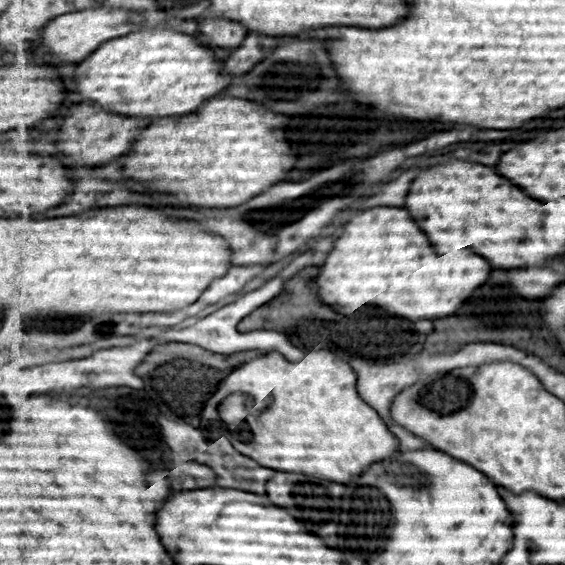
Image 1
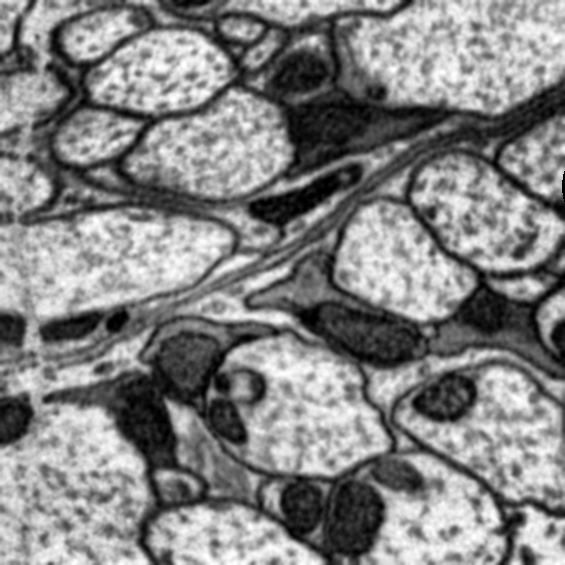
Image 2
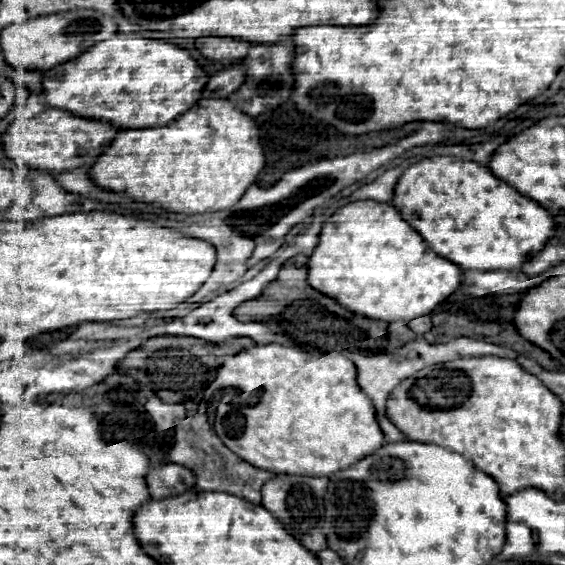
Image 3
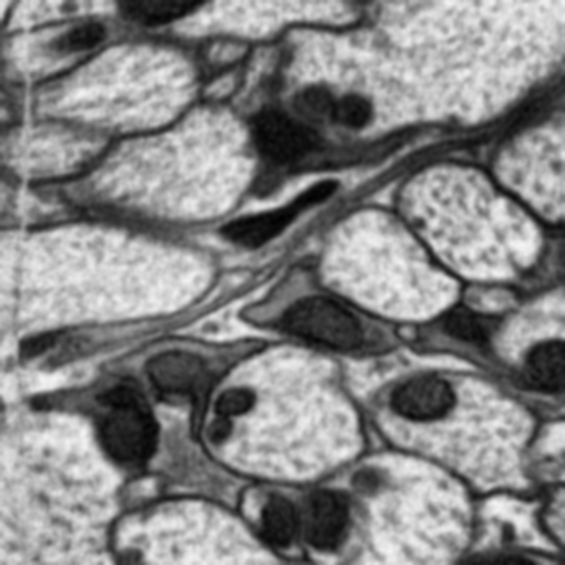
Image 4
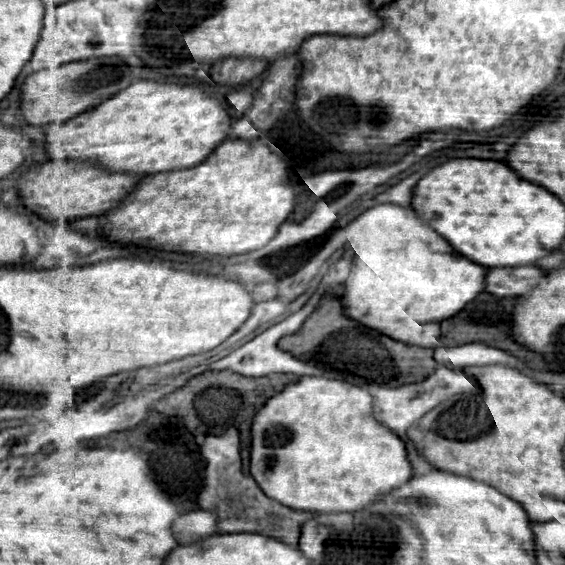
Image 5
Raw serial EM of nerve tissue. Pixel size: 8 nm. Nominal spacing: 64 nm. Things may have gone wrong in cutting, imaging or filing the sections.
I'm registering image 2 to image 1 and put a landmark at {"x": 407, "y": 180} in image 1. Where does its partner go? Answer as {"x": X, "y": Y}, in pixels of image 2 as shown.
{"x": 411, "y": 173}

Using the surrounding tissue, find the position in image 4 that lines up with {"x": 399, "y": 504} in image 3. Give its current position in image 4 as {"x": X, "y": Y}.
{"x": 380, "y": 516}

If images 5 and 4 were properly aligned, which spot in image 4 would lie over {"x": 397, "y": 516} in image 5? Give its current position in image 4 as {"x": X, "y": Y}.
{"x": 344, "y": 494}

